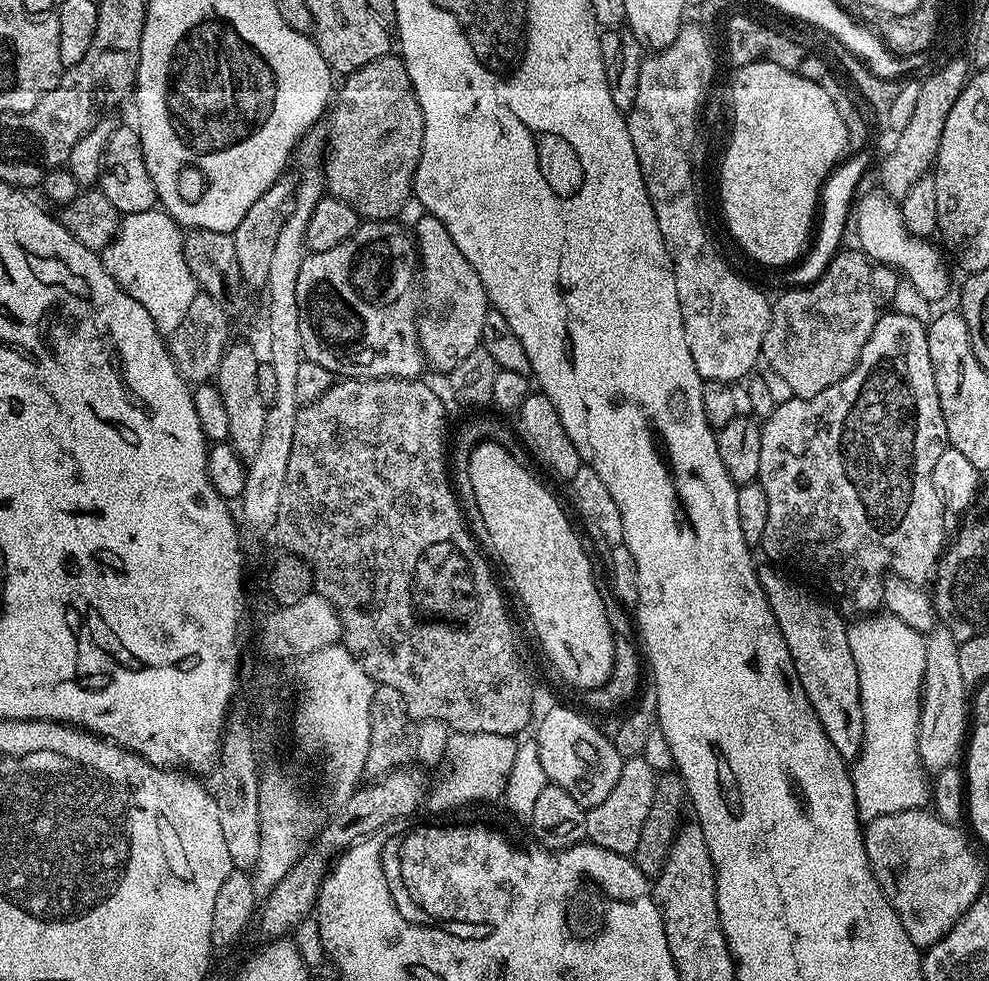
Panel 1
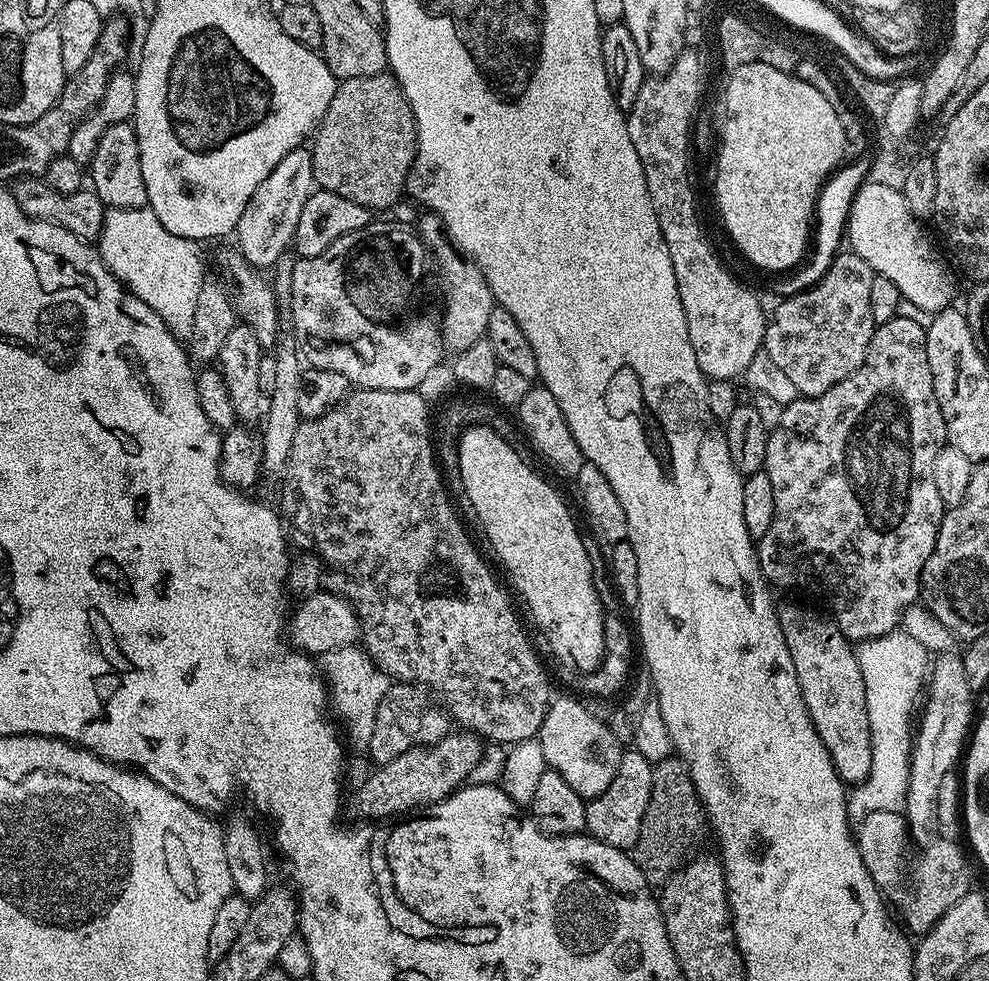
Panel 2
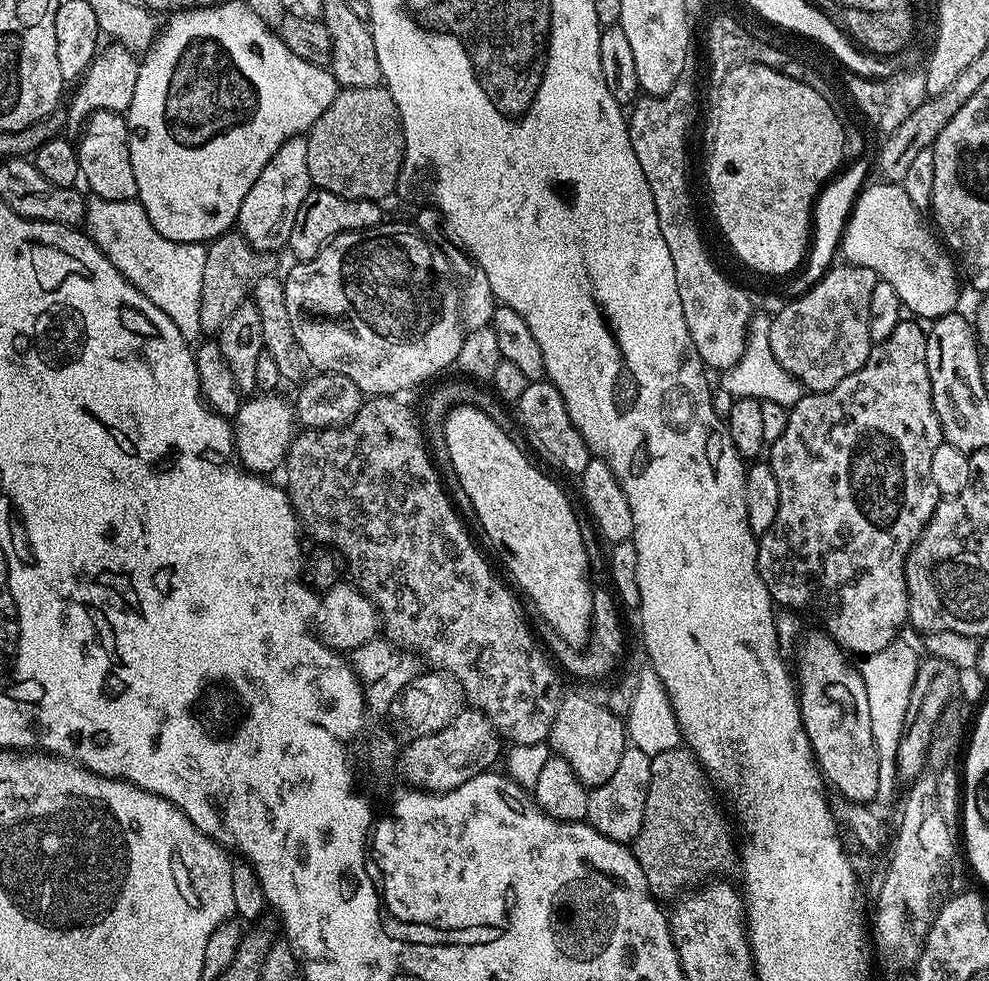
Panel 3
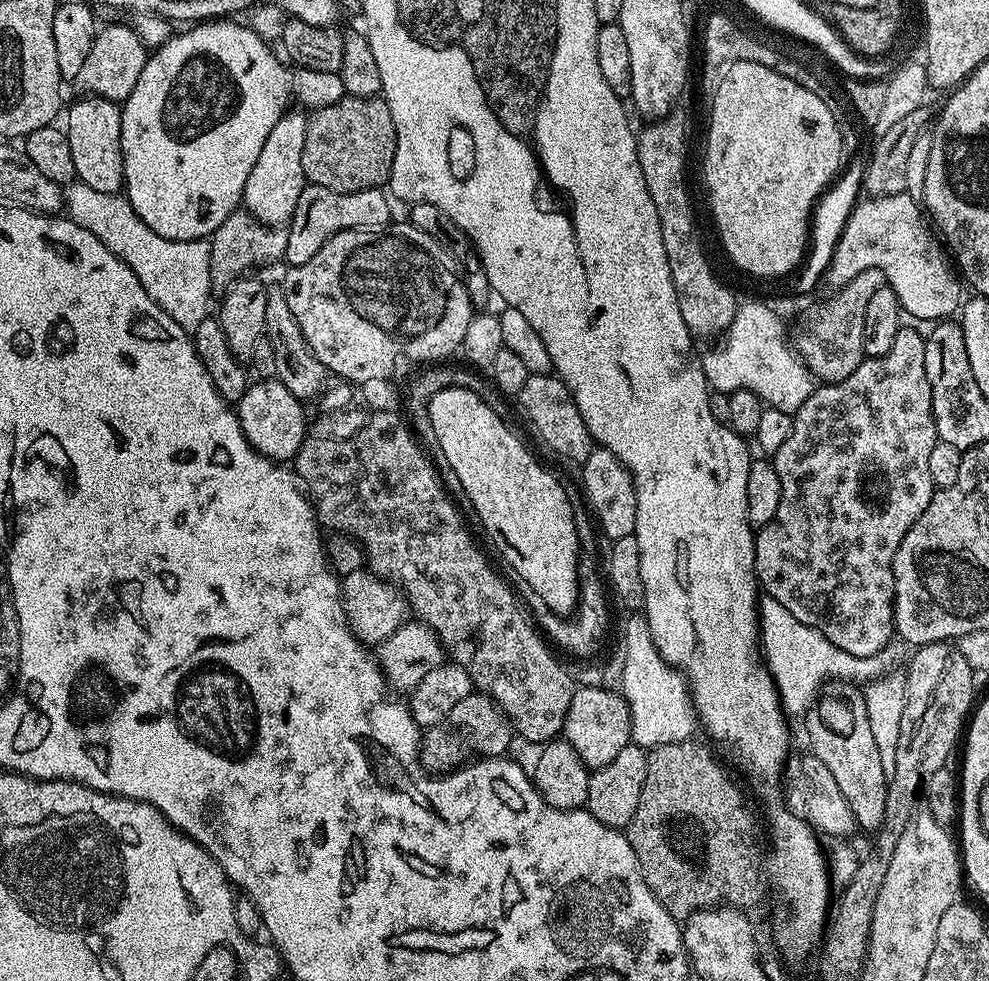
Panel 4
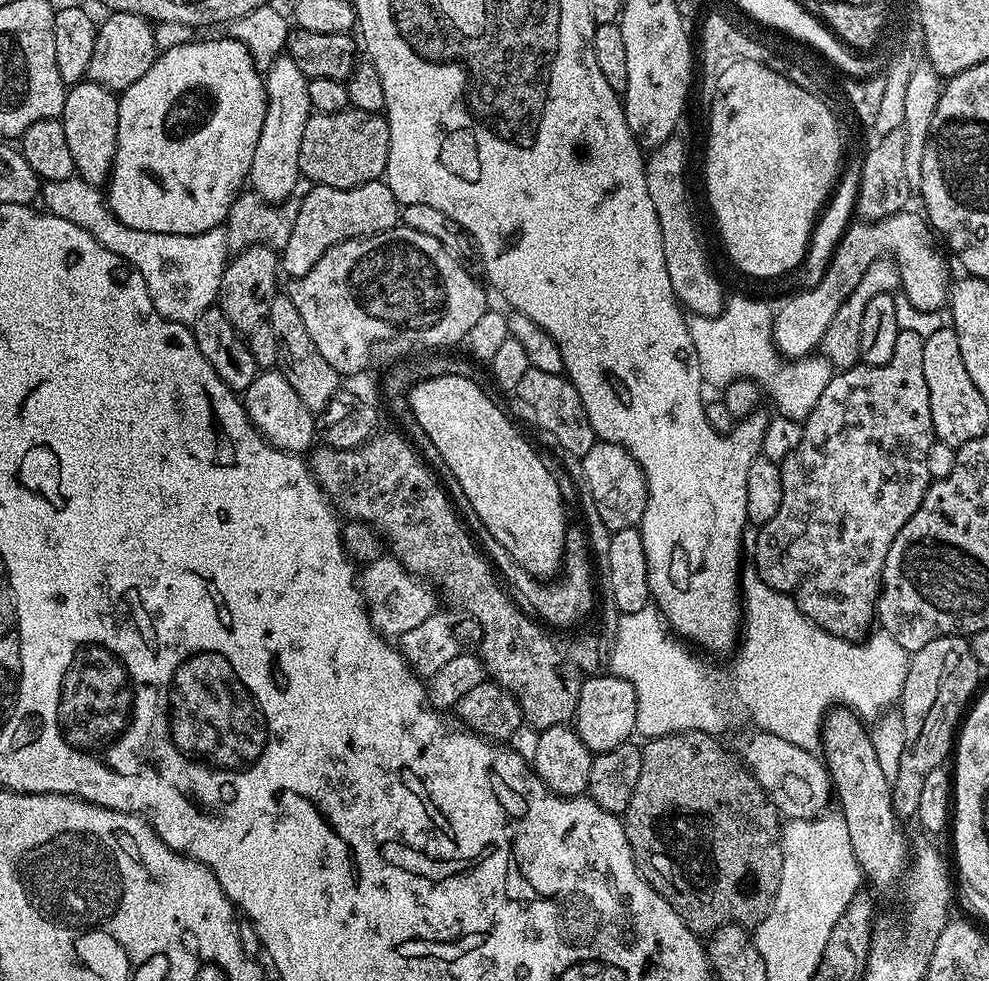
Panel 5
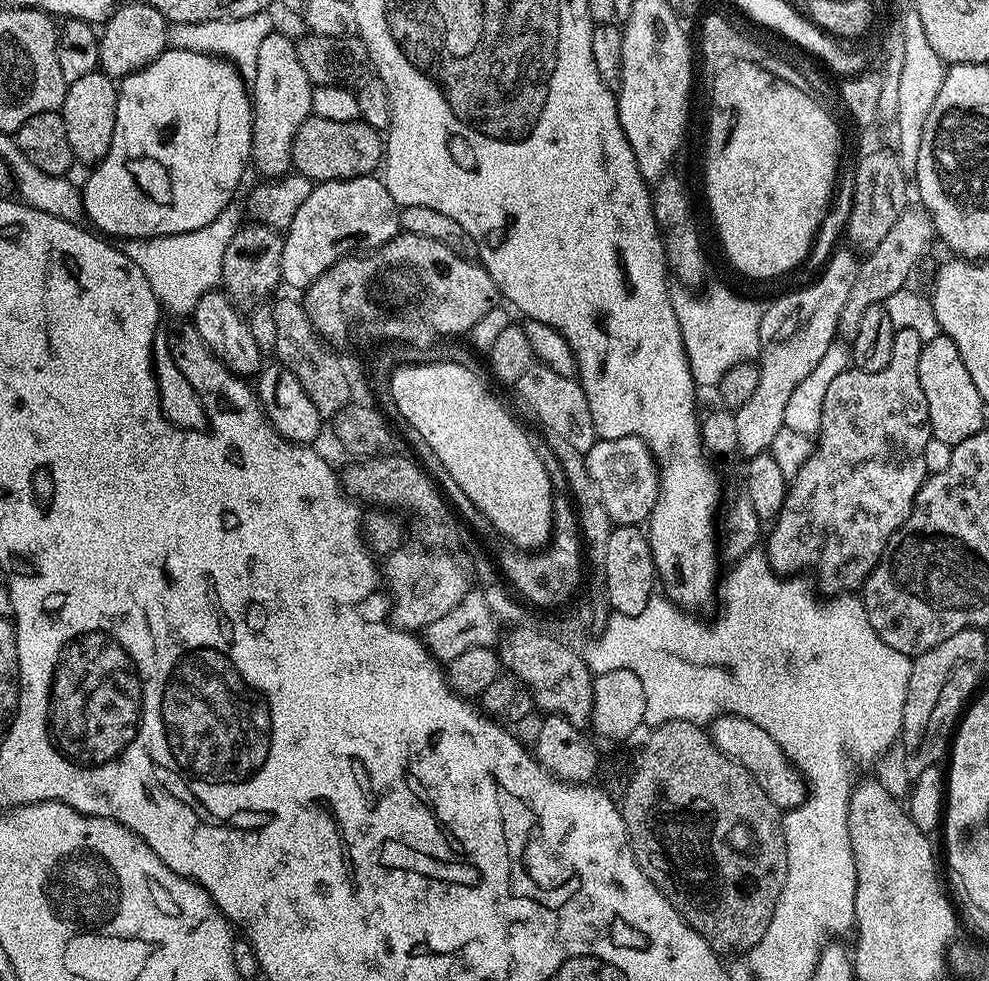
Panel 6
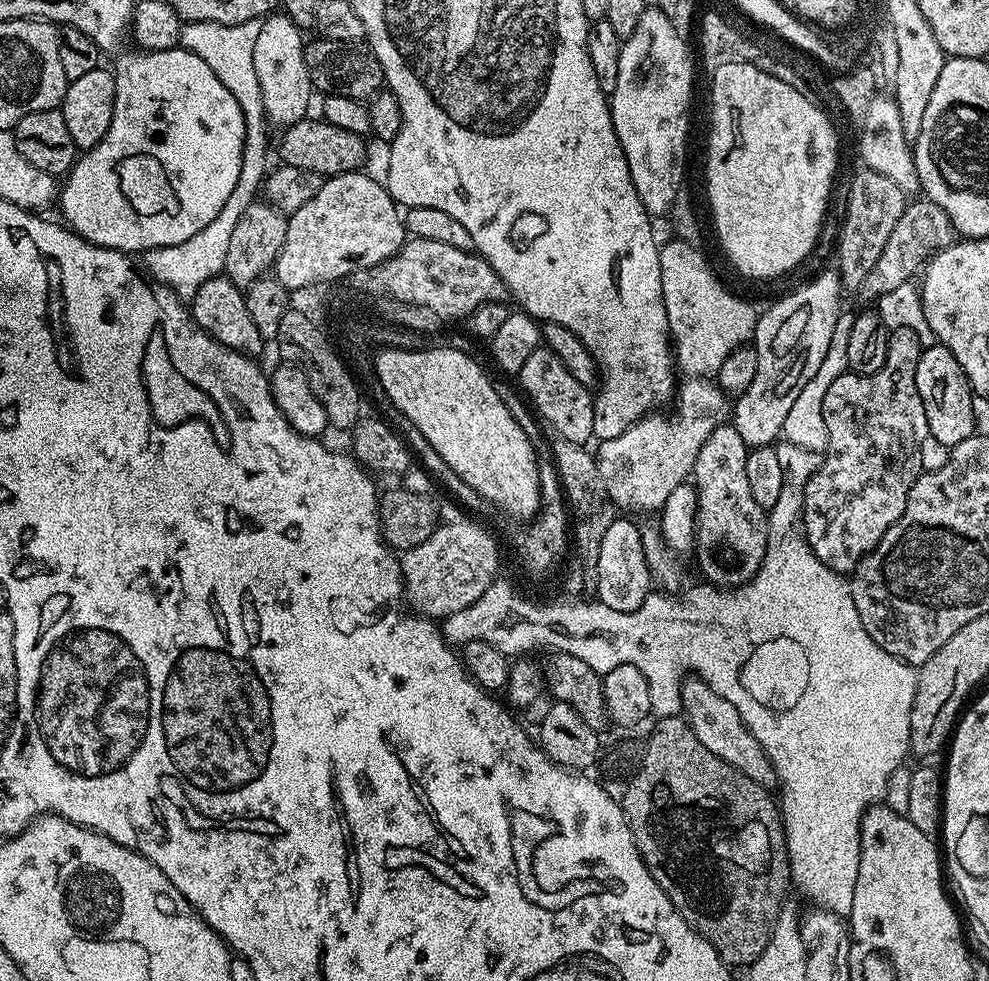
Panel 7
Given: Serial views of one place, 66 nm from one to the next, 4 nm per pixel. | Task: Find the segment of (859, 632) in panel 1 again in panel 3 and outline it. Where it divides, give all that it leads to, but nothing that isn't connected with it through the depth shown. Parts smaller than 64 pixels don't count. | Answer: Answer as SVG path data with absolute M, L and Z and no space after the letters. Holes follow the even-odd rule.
M897 642L870 654L859 661L862 682L866 682L866 698L870 702L870 730L874 734L874 746L878 750L878 794L876 800L888 800L896 792L898 779L896 759L899 754L899 739L902 738L903 723L910 703L910 692L914 687L915 675L922 659L921 653L908 644Z

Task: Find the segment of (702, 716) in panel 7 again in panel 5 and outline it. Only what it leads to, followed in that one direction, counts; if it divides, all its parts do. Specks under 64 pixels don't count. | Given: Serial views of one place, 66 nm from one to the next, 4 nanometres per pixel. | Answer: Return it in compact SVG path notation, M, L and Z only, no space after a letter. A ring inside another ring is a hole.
M751 731L740 736L738 756L744 767L760 783L769 800L778 802L781 809L788 808L788 820L816 819L829 807L828 799L831 801L834 796L832 781L823 759L794 746L794 742L786 742L786 738L778 738L778 734Z

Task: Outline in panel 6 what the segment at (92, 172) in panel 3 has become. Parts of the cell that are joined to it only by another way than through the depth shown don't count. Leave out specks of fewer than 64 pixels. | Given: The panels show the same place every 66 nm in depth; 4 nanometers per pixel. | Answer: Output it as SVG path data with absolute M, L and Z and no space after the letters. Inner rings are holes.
M99 70L68 85L59 113L66 122L66 138L70 138L70 150L79 163L81 160L87 166L95 166L102 158L106 158L106 150L110 150L114 138L117 87L117 81L113 77Z

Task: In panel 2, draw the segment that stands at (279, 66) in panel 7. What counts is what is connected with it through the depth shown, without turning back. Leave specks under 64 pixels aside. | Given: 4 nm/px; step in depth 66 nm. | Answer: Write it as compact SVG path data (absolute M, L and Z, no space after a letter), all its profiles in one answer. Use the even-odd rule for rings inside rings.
M301 146L290 150L274 170L254 190L254 198L246 202L246 210L242 210L242 218L238 218L234 233L235 247L246 258L246 262L257 270L275 269L281 263L284 247L291 245L296 239L298 217L302 215L302 206L306 206L306 198L314 191L314 166L312 153Z

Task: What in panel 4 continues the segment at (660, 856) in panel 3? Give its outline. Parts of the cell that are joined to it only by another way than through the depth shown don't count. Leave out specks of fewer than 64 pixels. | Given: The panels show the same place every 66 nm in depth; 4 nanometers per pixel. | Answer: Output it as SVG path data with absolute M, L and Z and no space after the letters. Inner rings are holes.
M698 740L670 742L647 753L646 780L637 809L626 827L628 841L634 850L634 858L638 858L646 886L650 886L654 898L658 898L658 902L662 902L662 906L678 922L721 902L727 902L734 908L752 910L763 898L765 888L756 812L747 794L728 777L729 769L724 769L716 761L717 753L707 743L699 744Z

